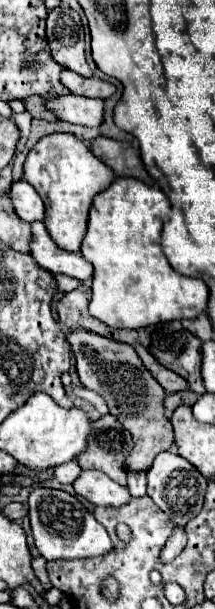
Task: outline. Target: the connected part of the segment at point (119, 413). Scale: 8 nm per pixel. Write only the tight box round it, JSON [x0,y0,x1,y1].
[68,330,174,472]

